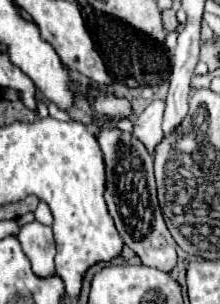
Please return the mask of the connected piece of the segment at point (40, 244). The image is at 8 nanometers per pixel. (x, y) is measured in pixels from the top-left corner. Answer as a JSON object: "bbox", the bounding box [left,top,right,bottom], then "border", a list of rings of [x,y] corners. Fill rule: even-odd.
{"bbox":[17,220,55,276],"border":[[[37,220],[21,224],[17,240],[21,242],[23,252],[33,264],[33,272],[37,276],[49,276],[55,272],[55,240],[51,226],[45,226]]]}

